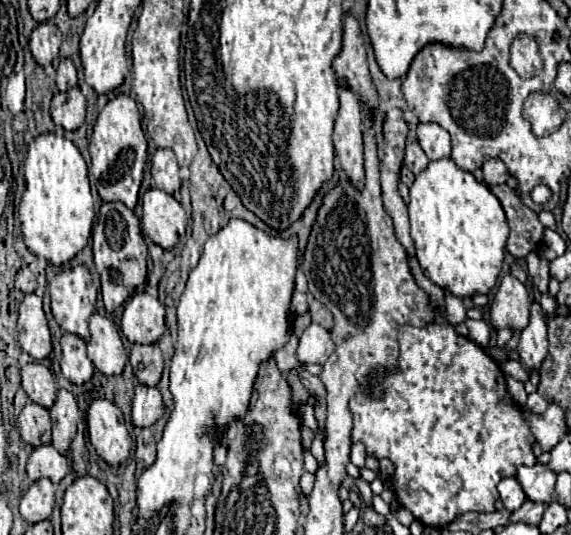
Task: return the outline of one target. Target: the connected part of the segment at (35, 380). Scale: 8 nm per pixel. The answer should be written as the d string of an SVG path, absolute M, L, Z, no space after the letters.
M32 361L22 367L22 387L30 401L42 407L52 407L58 391L54 375L40 361Z

